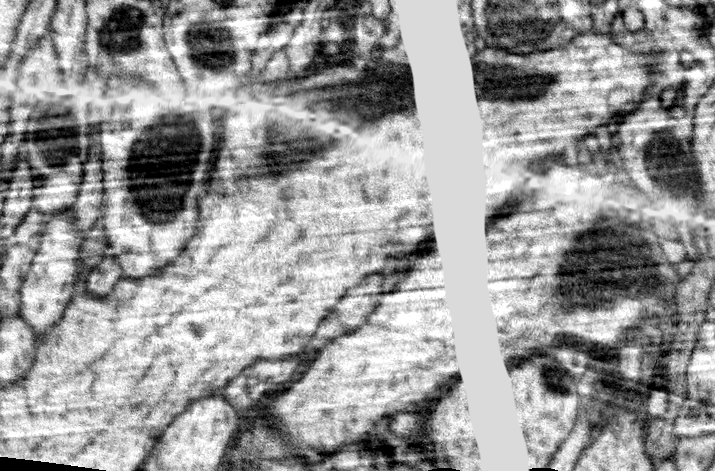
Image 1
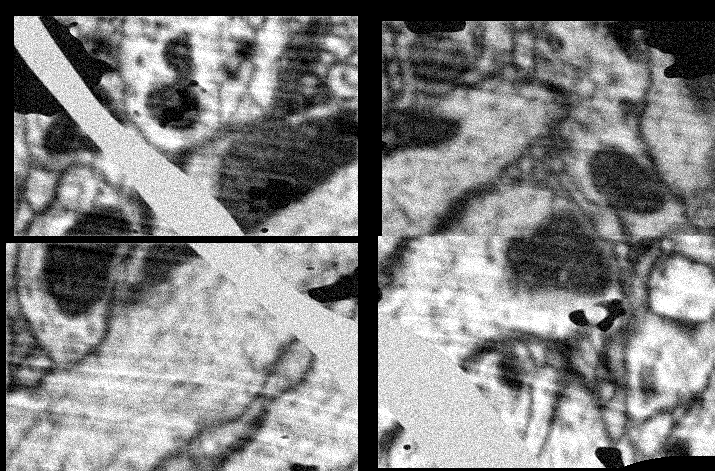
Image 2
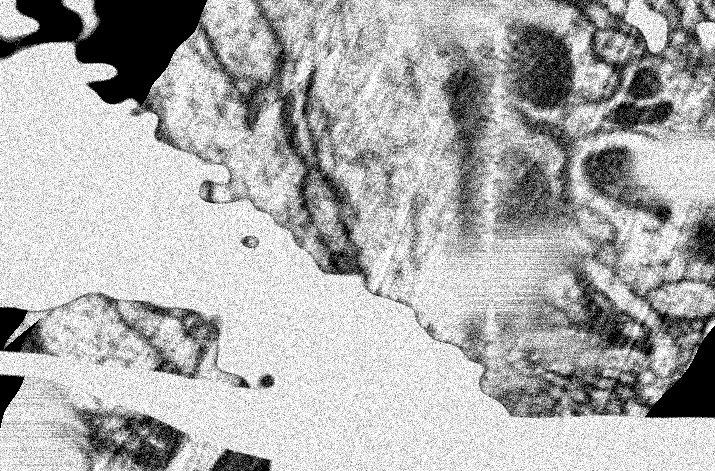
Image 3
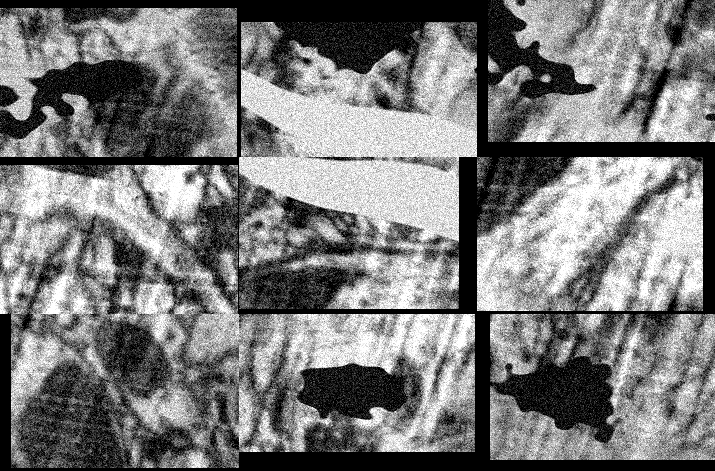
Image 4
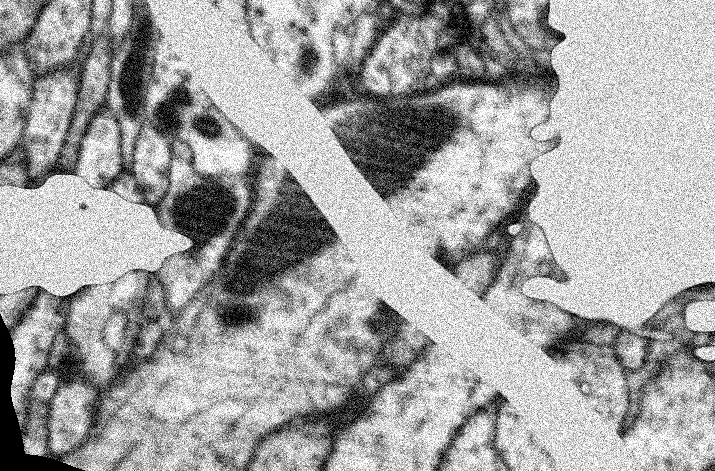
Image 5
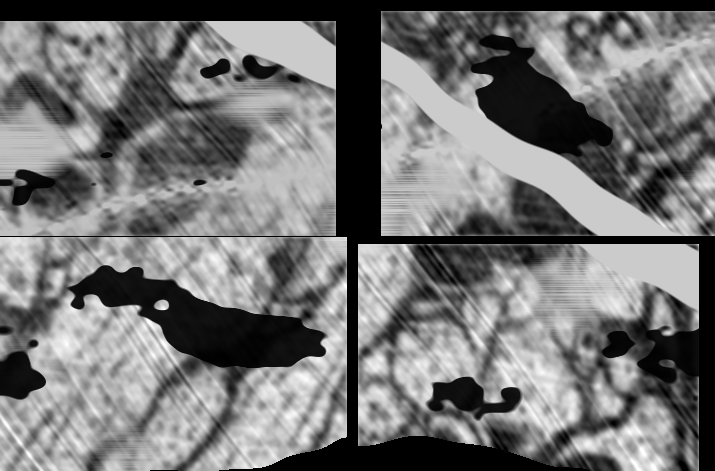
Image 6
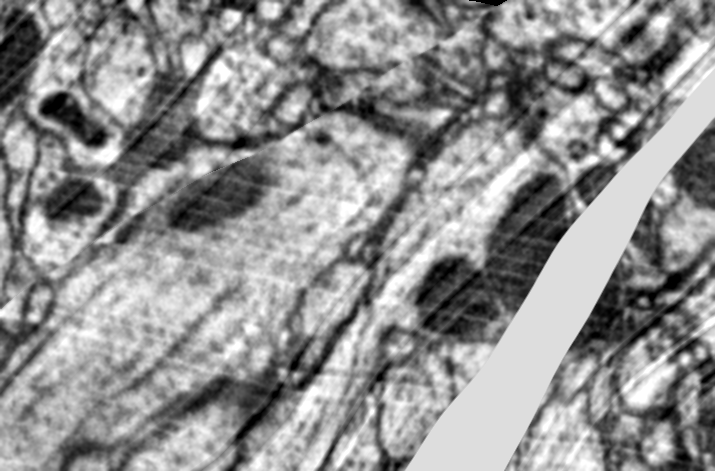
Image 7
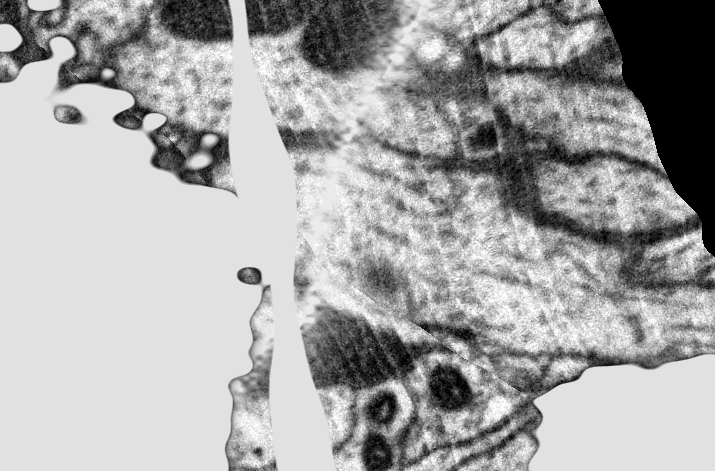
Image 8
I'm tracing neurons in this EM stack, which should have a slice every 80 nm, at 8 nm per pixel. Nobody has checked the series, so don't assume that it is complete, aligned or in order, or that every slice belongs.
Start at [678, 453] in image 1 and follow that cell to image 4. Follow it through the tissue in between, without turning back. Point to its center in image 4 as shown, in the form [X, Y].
[154, 301]

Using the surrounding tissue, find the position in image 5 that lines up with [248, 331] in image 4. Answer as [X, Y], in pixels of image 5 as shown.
[102, 9]

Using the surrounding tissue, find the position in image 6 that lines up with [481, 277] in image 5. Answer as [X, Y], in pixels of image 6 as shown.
[332, 255]

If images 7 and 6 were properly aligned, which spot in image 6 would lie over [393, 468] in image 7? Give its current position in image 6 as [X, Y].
[417, 411]

